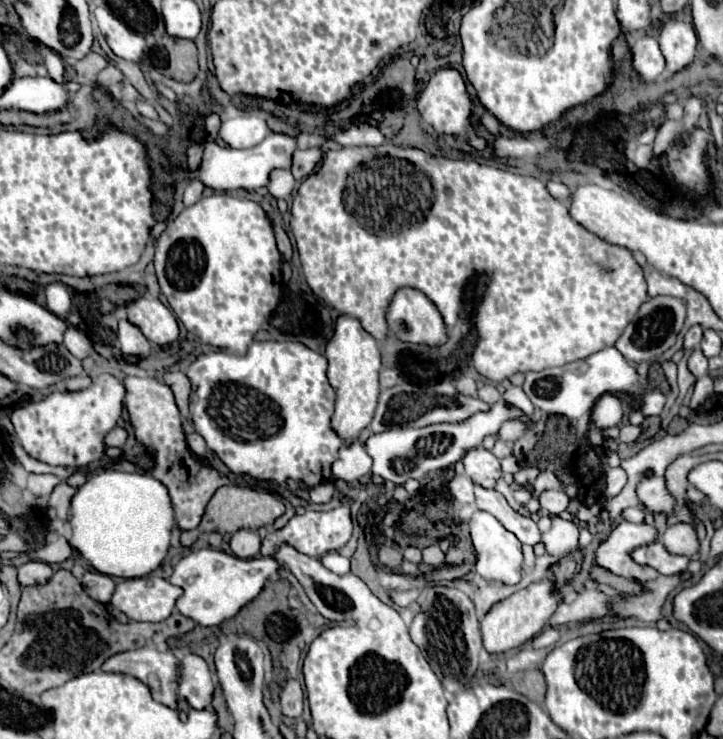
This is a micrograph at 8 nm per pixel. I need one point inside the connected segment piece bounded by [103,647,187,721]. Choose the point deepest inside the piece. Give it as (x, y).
(160, 671)

